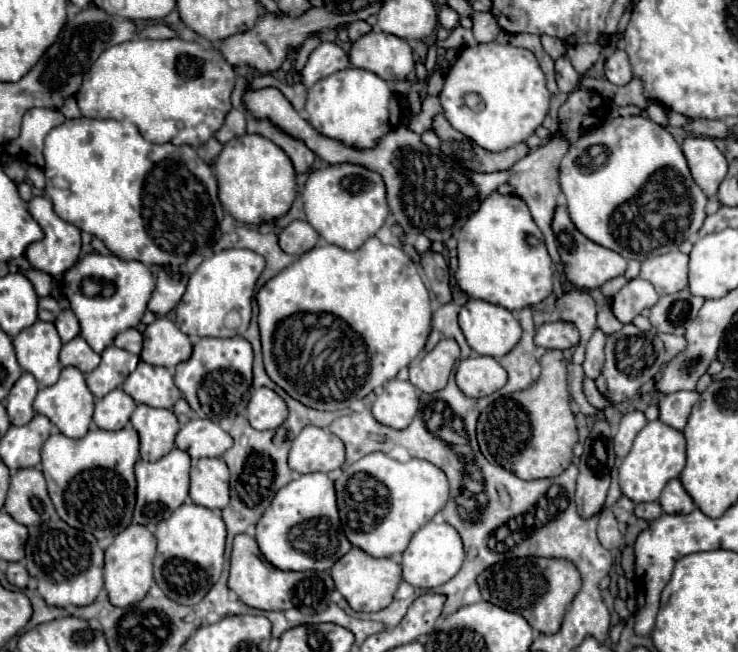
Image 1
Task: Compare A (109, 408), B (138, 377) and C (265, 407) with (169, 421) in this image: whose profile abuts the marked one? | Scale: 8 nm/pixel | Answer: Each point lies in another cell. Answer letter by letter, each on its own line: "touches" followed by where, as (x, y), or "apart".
A: touches (132, 413)
B: touches (153, 407)
C: apart

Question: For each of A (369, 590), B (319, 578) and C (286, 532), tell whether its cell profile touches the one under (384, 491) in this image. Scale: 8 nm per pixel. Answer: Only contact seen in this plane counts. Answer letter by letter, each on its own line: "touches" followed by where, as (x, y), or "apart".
A: touches (372, 555)
B: apart
C: touches (339, 516)

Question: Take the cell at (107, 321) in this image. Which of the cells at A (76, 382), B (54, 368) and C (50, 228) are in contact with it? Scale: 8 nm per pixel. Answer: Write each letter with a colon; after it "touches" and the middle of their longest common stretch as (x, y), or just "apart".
A: apart
B: apart
C: touches (69, 268)

